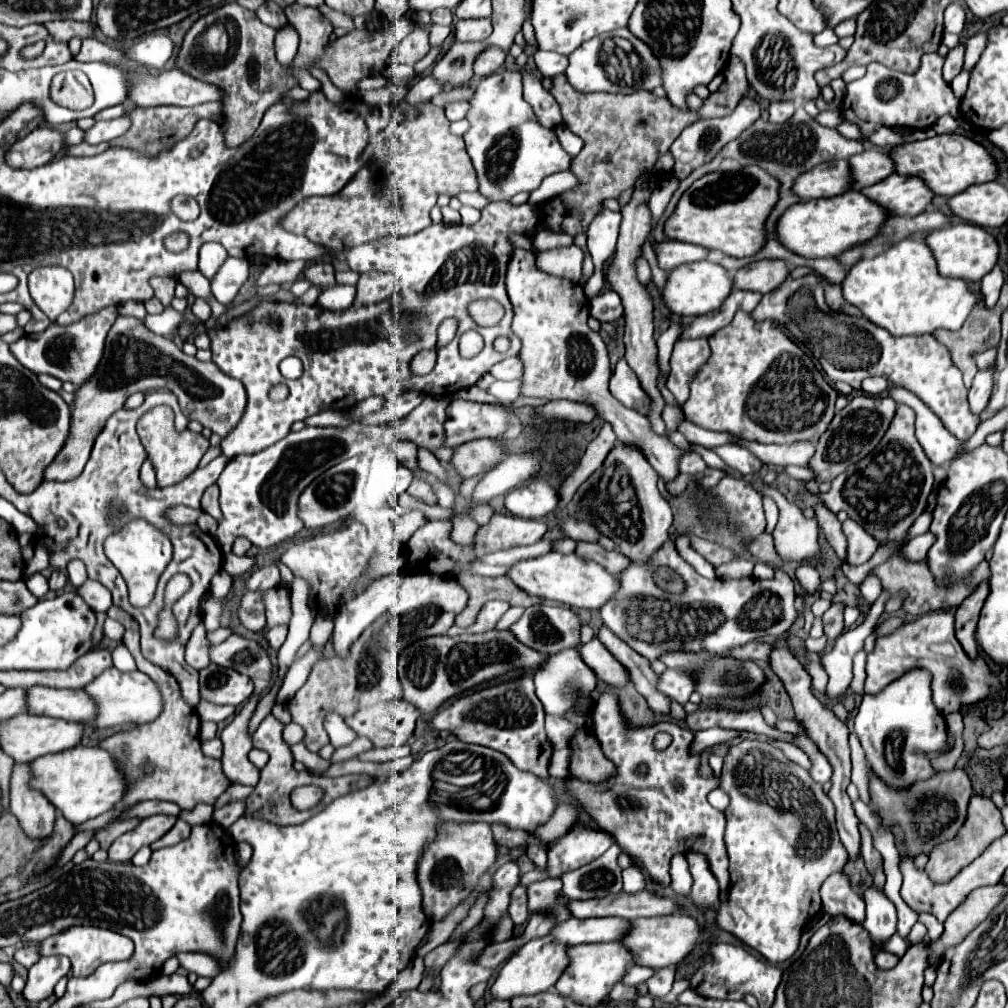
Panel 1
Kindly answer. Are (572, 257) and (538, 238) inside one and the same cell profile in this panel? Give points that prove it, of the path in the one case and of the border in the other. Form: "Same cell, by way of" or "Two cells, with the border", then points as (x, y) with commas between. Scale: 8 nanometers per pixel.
Two cells, with the border (535, 253), (544, 250), (549, 250), (555, 247), (570, 247), (575, 245)

